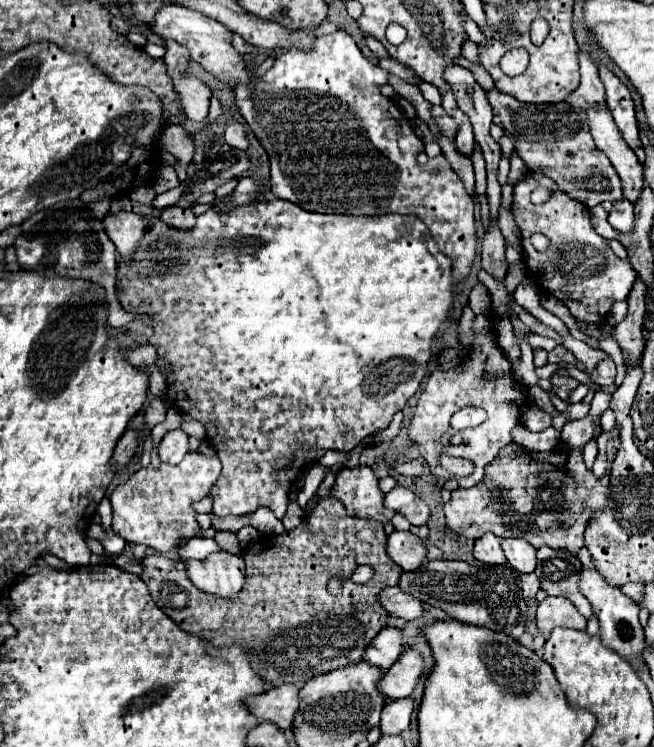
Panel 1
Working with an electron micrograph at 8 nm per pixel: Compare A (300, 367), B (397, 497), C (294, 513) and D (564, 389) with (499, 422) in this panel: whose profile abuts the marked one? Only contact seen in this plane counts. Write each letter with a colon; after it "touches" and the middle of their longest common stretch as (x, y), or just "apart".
A: touches (425, 381)
B: apart
C: apart
D: apart

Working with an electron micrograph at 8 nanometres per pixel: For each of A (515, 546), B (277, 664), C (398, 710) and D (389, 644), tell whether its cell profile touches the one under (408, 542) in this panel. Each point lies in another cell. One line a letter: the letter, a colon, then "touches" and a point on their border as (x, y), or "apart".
A: apart
B: touches (391, 556)
C: apart
D: apart

